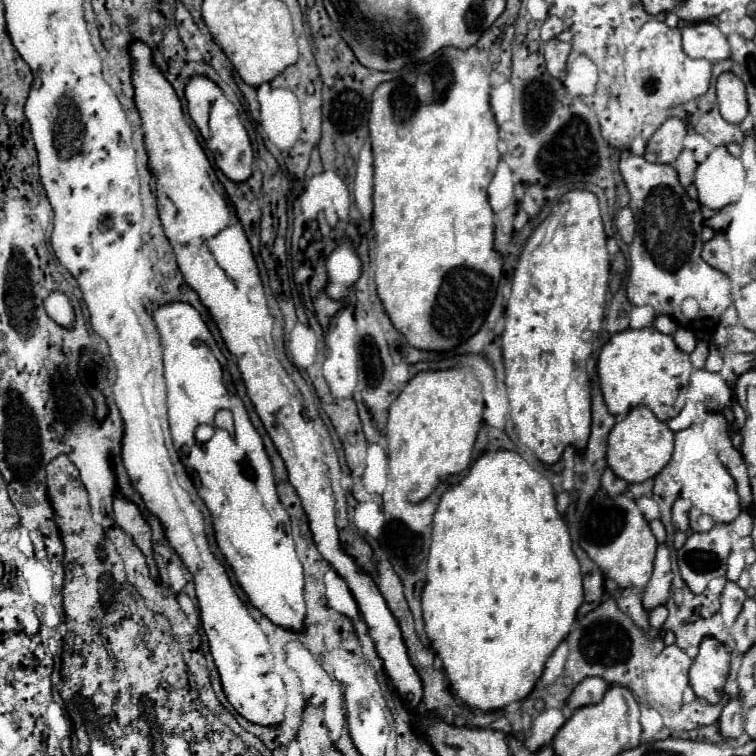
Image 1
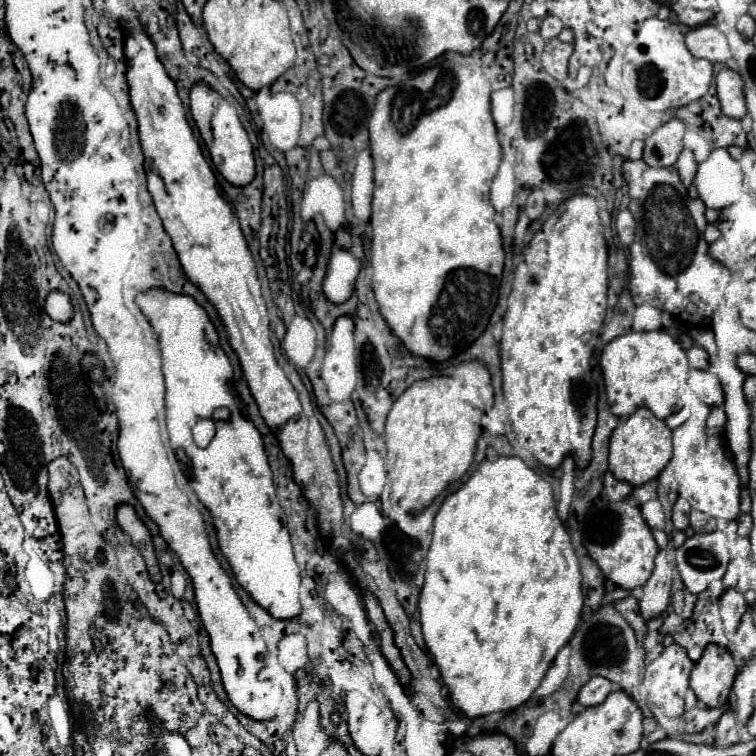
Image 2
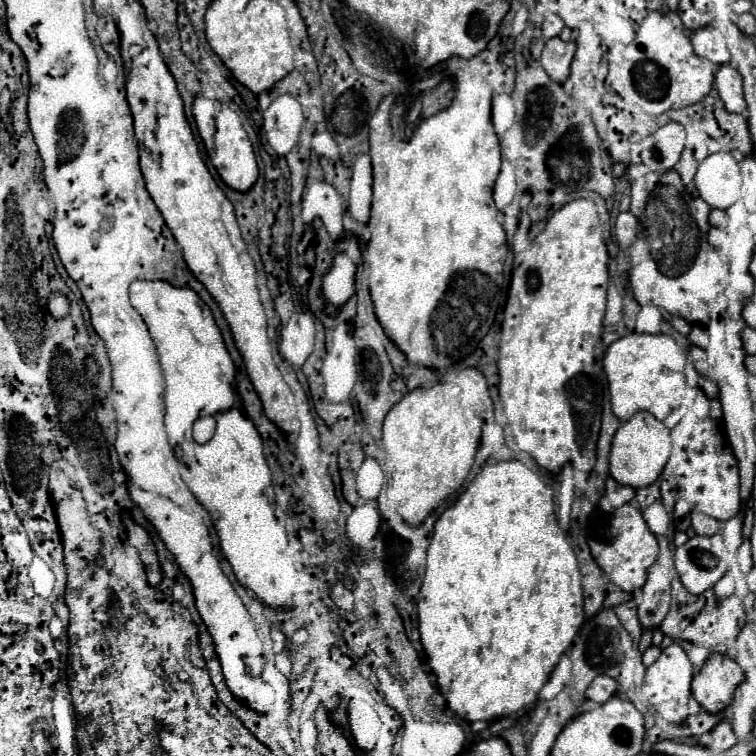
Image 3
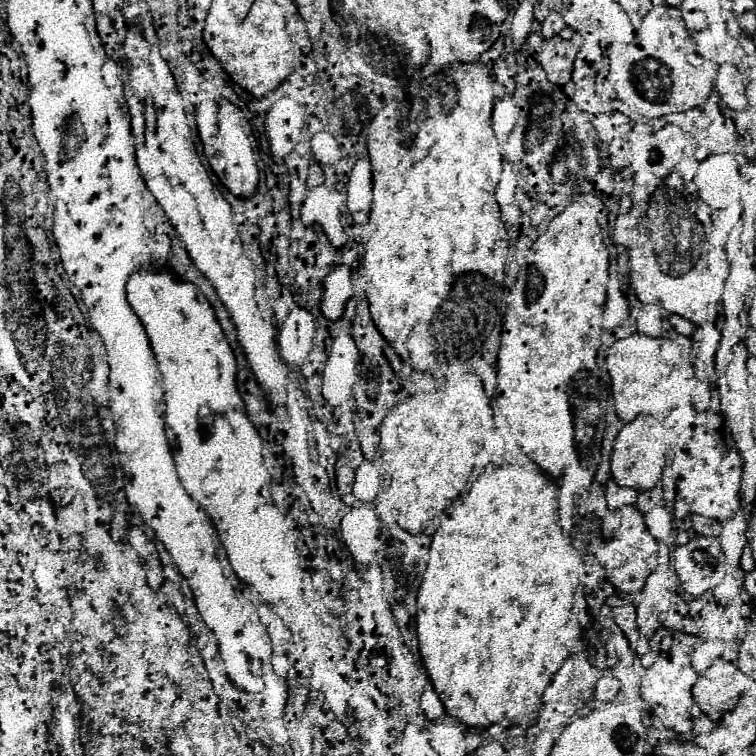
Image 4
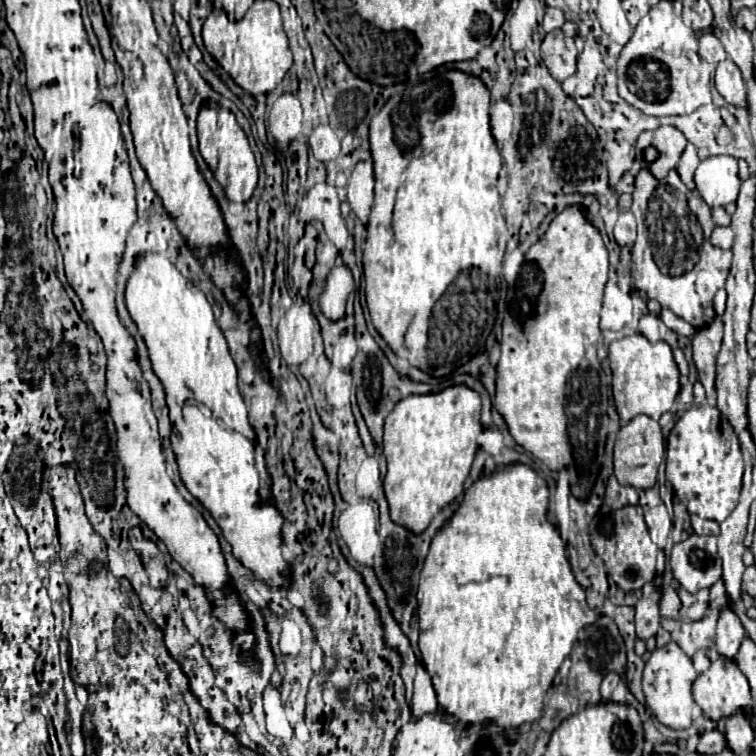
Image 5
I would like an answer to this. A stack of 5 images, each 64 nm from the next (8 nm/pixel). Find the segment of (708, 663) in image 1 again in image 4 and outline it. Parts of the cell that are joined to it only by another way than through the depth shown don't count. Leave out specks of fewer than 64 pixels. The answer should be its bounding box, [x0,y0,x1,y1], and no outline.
[692,656,748,718]

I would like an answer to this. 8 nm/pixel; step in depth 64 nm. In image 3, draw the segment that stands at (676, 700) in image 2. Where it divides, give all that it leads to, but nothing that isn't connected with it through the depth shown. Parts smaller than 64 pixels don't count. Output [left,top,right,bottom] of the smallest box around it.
[642,642,694,722]

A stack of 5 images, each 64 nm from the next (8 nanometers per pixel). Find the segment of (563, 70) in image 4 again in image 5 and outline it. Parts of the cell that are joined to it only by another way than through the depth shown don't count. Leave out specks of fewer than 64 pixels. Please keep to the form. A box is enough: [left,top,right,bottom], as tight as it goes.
[540,32,578,84]

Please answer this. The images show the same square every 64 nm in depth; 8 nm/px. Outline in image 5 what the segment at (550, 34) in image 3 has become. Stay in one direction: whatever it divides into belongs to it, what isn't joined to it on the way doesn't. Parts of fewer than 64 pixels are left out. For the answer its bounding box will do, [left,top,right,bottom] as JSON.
[542,8,564,34]

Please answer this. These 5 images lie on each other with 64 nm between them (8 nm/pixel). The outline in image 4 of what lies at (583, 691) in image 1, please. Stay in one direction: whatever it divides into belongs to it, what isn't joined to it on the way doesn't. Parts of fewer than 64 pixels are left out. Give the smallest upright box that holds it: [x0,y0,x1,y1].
[594,676,620,702]

